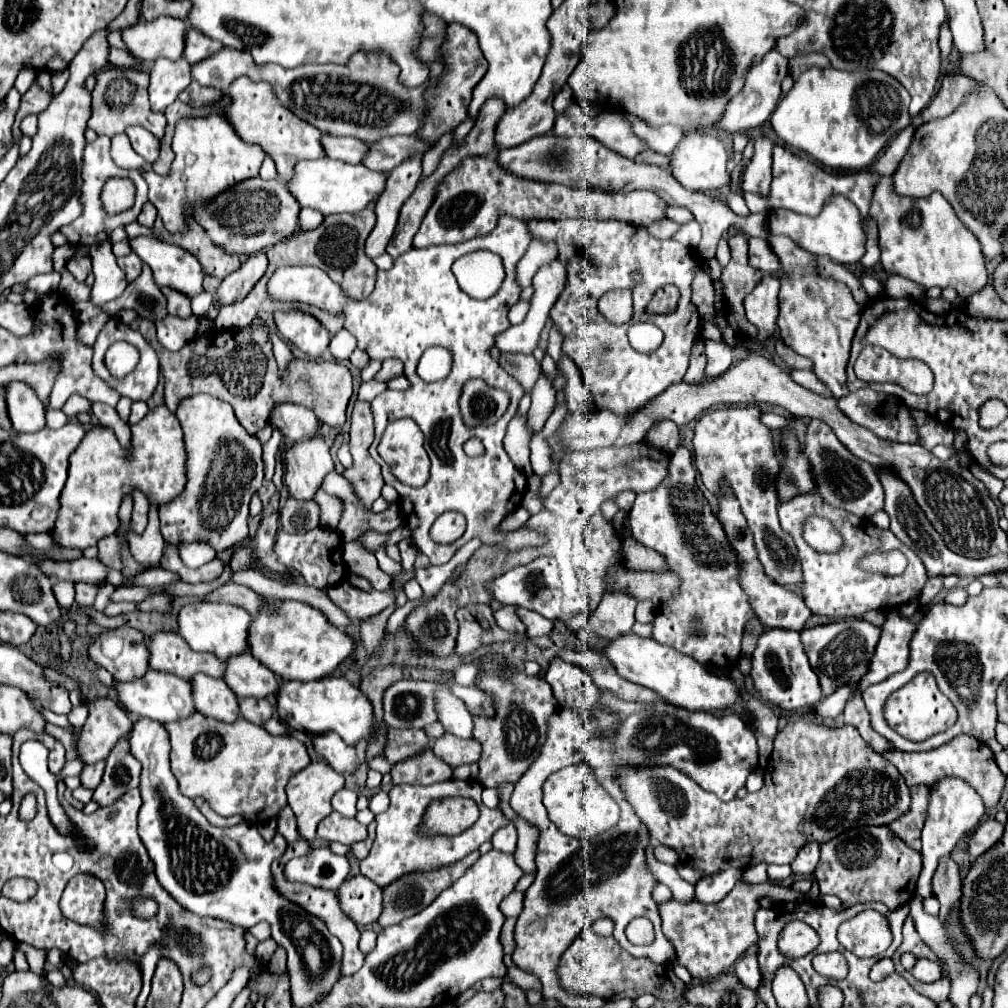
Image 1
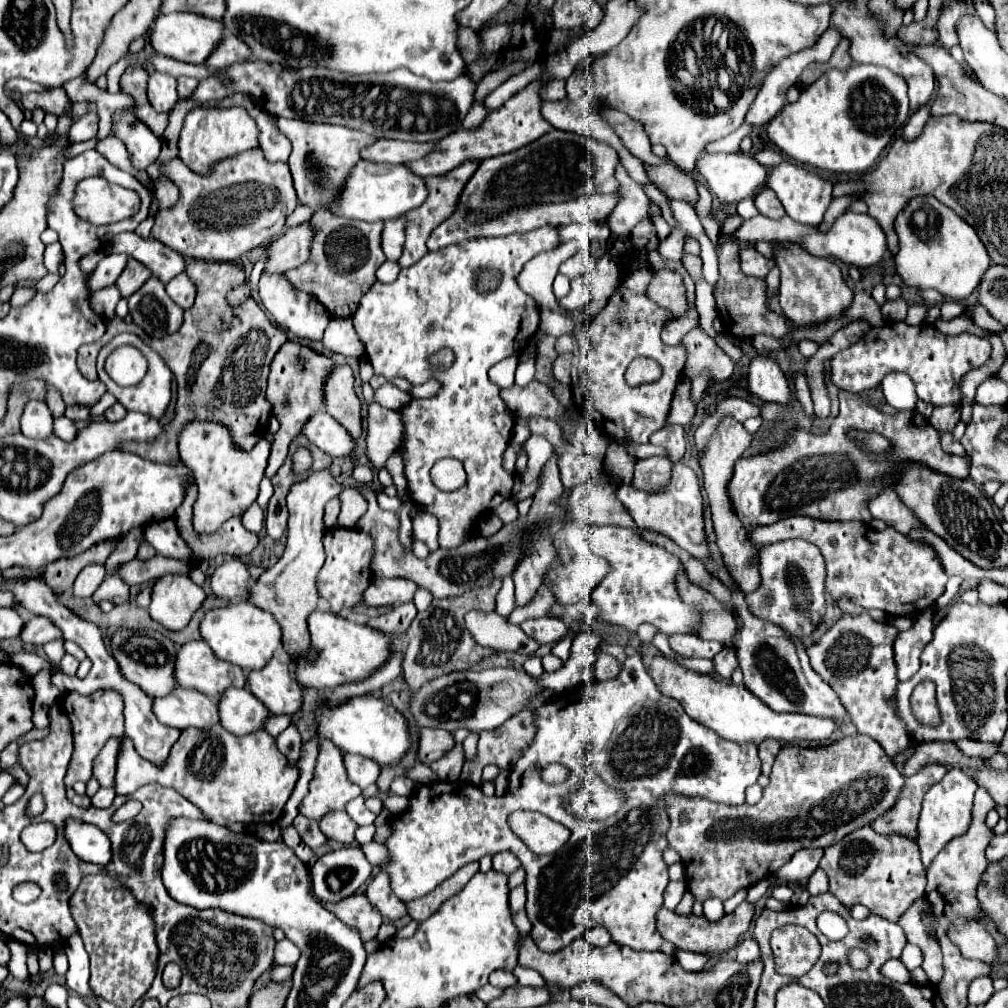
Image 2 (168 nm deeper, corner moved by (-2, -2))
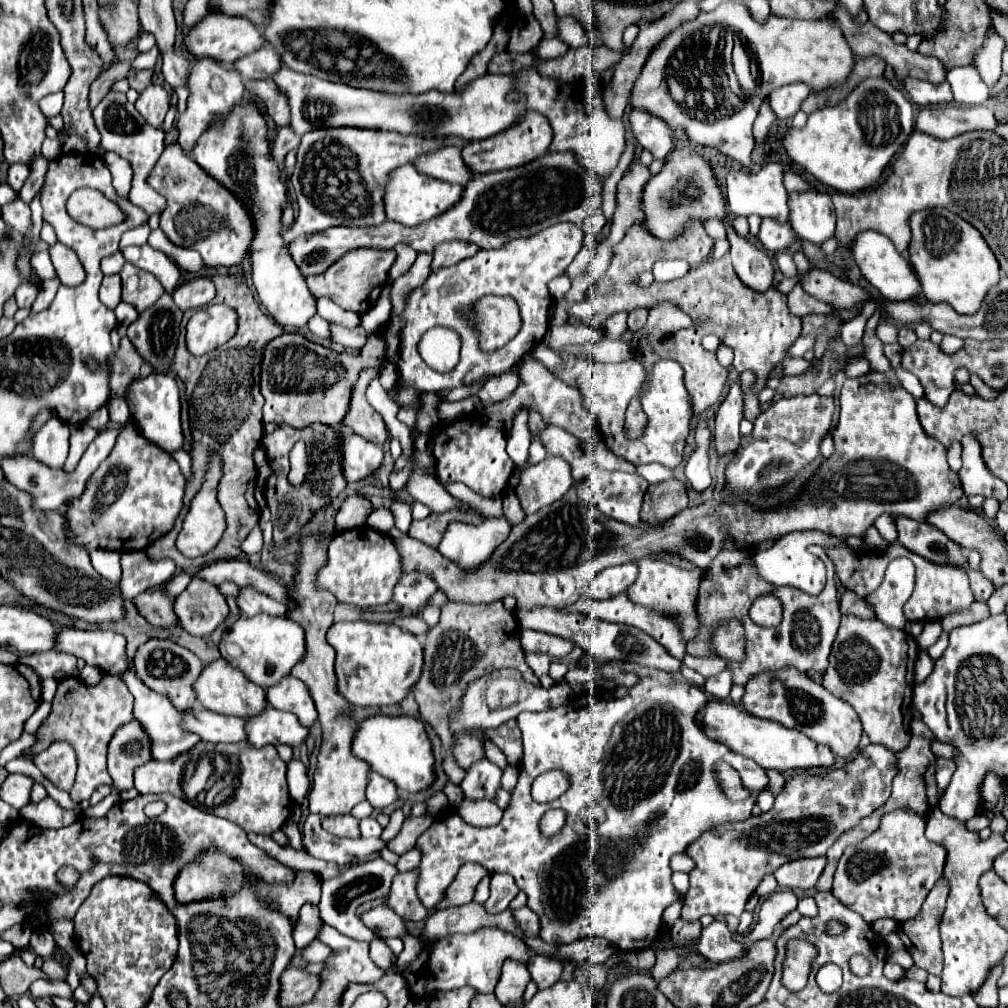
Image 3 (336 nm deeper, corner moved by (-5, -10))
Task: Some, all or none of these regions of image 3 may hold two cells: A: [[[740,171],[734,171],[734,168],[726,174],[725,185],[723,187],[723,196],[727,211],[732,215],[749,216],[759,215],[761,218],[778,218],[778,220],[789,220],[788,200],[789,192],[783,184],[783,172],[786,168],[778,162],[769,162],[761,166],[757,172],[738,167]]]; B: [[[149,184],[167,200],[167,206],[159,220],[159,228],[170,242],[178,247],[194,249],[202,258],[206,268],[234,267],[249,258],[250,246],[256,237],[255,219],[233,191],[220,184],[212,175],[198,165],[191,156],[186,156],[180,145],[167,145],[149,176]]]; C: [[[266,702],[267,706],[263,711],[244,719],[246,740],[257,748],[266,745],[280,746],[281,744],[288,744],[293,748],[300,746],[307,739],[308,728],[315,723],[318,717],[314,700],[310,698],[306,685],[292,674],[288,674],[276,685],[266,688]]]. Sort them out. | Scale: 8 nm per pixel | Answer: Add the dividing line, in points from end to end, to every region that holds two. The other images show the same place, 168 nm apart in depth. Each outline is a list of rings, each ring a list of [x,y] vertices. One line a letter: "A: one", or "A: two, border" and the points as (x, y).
A: one
B: one
C: two, border (267, 704), (279, 710), (291, 712), (307, 728)

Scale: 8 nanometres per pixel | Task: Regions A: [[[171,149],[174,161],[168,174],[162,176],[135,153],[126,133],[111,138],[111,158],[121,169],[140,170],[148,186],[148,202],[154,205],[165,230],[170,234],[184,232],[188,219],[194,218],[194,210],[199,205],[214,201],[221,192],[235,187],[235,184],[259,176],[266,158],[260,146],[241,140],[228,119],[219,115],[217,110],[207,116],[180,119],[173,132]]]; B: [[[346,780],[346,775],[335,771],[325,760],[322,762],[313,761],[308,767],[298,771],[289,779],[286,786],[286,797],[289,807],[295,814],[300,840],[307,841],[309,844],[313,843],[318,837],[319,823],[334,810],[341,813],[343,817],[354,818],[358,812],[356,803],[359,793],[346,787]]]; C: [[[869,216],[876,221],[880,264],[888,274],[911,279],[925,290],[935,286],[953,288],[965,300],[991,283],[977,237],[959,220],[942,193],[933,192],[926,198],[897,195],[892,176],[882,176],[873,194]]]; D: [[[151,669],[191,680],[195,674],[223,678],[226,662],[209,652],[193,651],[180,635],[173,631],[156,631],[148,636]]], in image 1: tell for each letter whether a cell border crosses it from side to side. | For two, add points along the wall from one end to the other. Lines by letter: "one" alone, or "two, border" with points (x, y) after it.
A: one
B: two, border (345, 787), (342, 787), (331, 797), (330, 803), (334, 809)
C: one
D: one

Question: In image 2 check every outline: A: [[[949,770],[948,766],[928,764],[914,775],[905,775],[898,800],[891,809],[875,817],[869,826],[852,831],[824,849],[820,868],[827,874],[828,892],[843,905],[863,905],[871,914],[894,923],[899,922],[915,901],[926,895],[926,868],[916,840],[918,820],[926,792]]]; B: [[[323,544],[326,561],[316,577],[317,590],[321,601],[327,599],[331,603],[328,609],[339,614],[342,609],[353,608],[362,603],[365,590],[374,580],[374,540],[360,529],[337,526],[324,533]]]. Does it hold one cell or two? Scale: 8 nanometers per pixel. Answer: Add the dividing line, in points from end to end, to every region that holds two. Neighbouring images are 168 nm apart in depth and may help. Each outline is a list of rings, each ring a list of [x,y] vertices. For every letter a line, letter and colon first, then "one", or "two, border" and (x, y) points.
A: two, border (867, 827), (872, 828), (876, 832), (897, 832), (915, 839)
B: one

